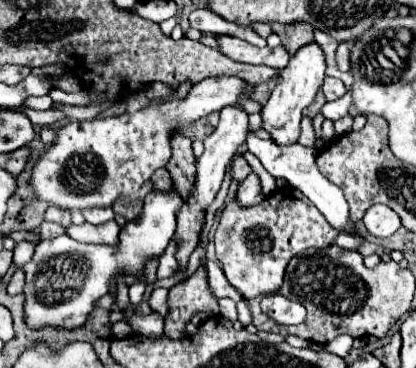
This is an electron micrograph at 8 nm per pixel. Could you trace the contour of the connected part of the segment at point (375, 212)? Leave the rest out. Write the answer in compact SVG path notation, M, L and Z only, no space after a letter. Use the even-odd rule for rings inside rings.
M374 204L364 214L364 226L372 236L388 238L400 228L400 218L392 208L384 204Z

